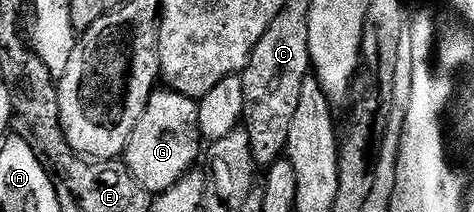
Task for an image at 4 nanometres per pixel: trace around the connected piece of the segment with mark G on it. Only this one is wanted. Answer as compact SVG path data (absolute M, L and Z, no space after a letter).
M169 88L155 89L140 120L136 120L136 128L132 128L124 155L126 169L148 193L160 195L191 173L190 165L200 158L198 142L198 102Z

